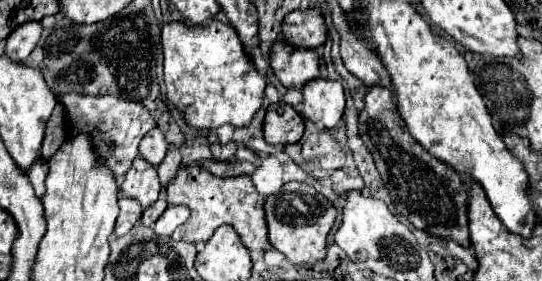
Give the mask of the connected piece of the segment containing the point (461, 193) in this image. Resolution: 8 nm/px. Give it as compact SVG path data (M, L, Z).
M374 85L368 89L366 107L360 111L358 125L360 137L374 157L396 211L416 229L422 229L434 237L456 241L466 249L472 247L468 231L468 183L460 173L426 153L422 145L412 139L396 109L392 93L386 87Z

